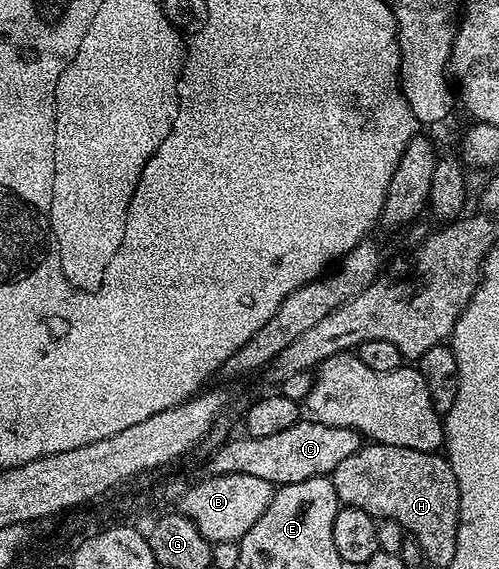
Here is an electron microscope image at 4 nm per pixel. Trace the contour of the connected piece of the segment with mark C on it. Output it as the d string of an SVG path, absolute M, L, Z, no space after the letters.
M298 420L291 428L275 436L240 437L223 443L210 456L209 474L259 476L259 480L272 482L274 487L286 486L299 480L332 475L333 470L339 468L339 463L347 460L347 456L363 444L361 435L351 428L335 428L312 420Z

